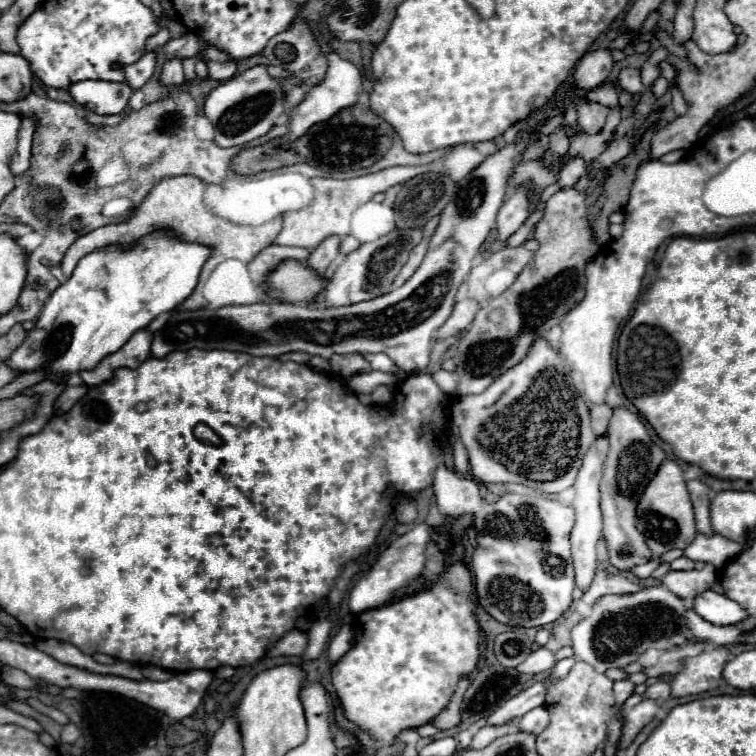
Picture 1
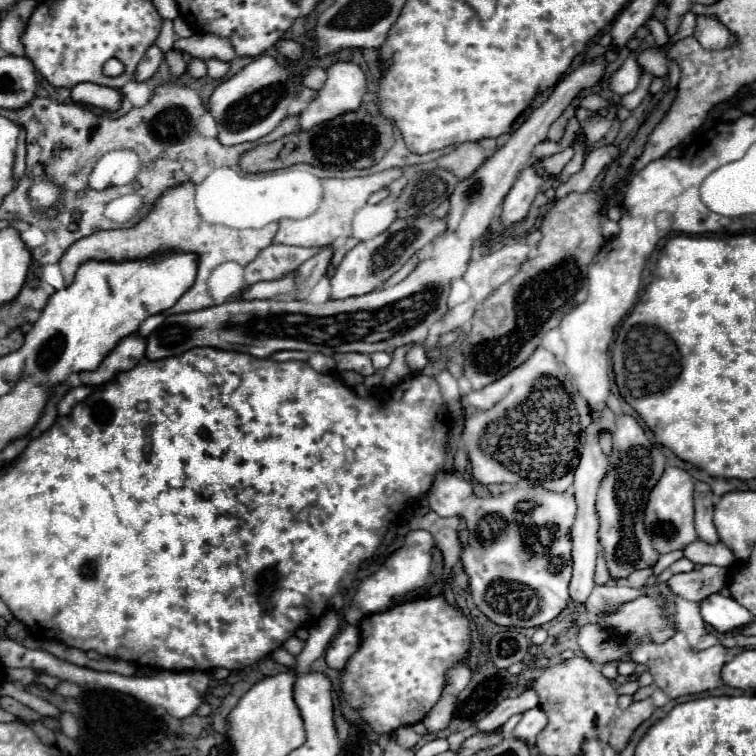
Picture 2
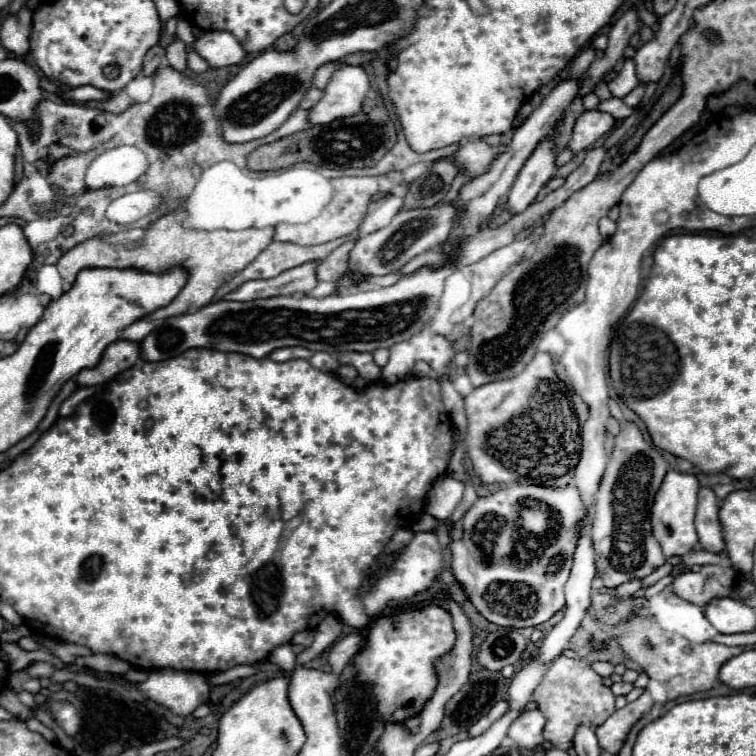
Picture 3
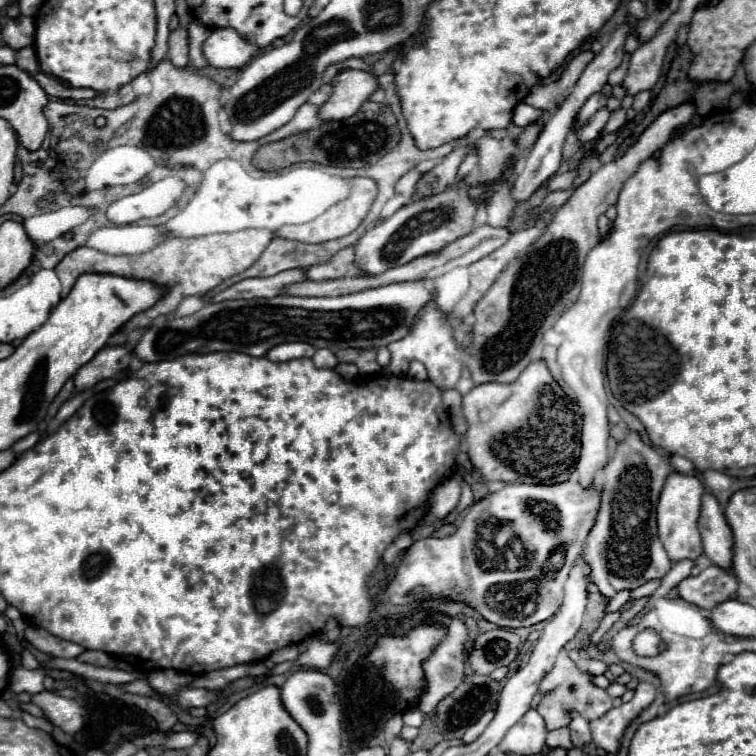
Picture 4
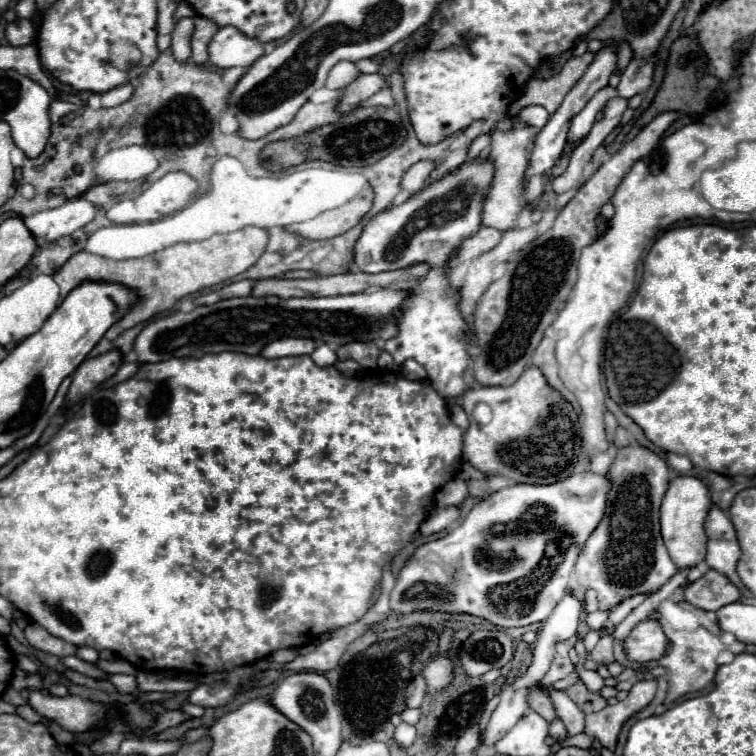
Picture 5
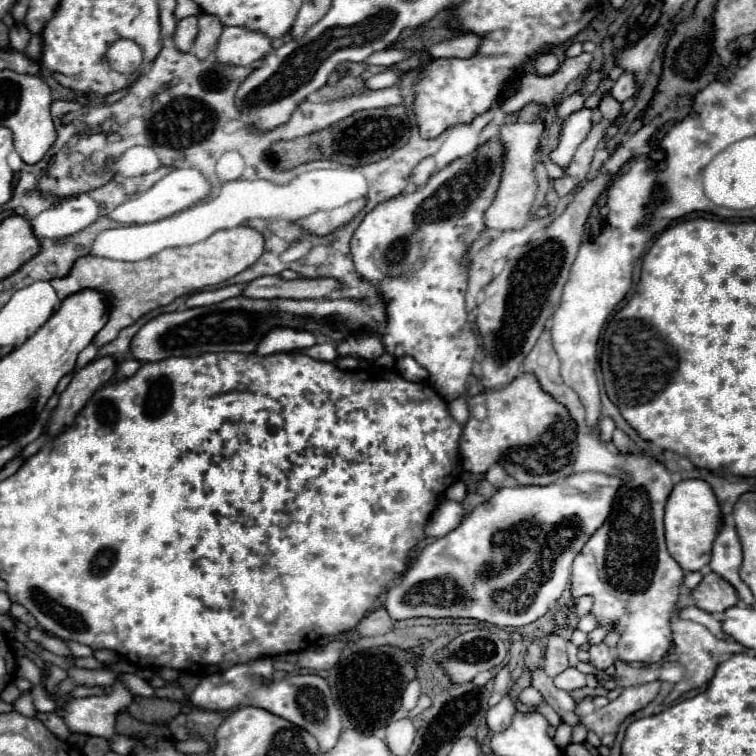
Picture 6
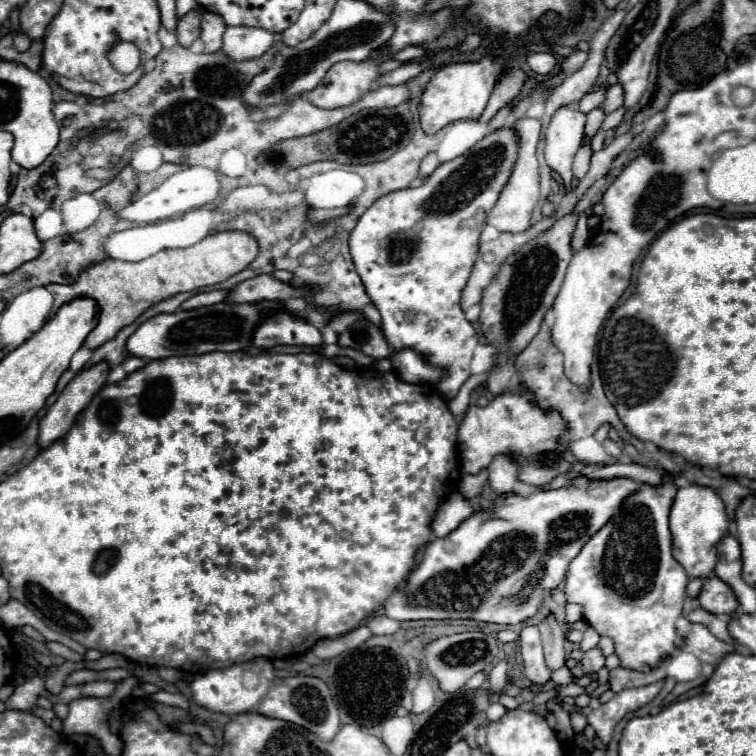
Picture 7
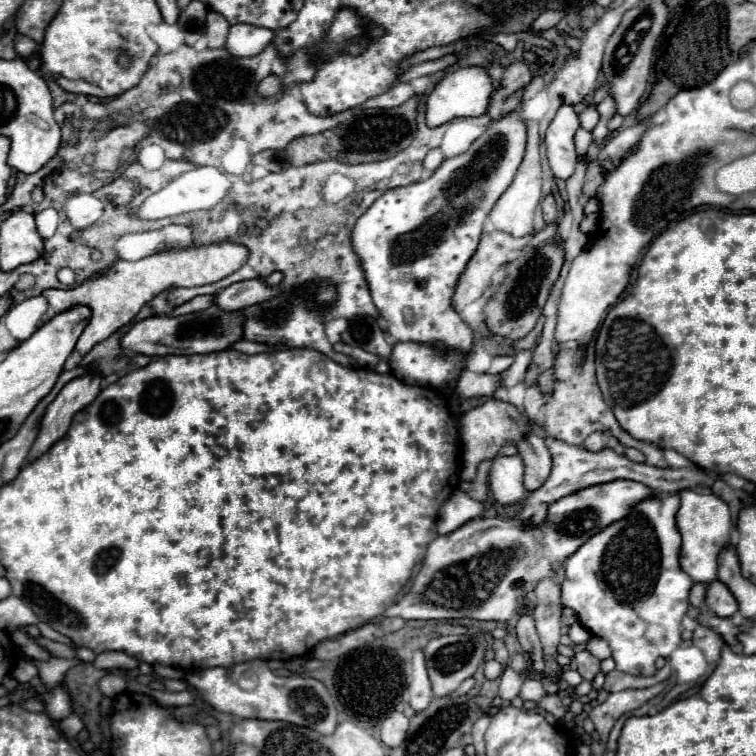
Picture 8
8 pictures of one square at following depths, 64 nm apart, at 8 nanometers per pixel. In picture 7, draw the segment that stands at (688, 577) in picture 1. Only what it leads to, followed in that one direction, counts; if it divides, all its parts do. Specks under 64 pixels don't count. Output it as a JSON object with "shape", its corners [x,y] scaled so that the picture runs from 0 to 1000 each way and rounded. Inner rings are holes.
{"shape":[[[950,762],[931,765],[931,775],[923,786],[923,796],[931,807],[942,812],[968,812],[976,804],[976,794],[968,778]]]}

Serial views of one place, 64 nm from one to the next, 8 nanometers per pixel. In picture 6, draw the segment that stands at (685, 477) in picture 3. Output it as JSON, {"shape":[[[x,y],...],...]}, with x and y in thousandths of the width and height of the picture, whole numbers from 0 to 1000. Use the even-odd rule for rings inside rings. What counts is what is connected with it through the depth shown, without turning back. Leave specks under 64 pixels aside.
{"shape":[[[902,635],[897,638],[881,664],[878,704],[886,735],[899,746],[905,757],[926,754],[939,741],[942,714],[952,698],[952,672],[942,646],[931,635]]]}

